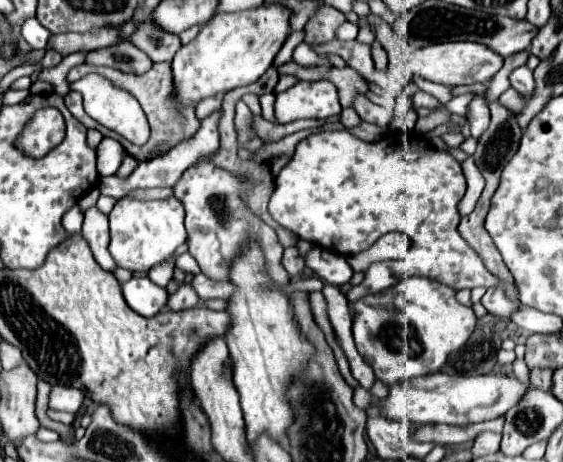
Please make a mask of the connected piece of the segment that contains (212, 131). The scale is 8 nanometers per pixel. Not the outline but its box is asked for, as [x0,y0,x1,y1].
[98,111,218,199]

